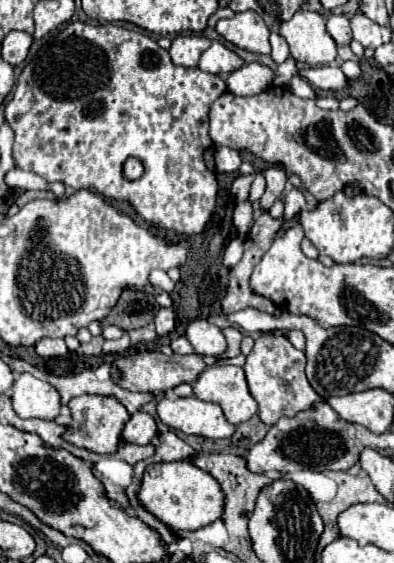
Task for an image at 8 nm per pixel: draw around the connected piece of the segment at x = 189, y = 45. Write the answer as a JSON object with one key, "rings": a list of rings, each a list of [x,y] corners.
{"rings":[[[176,36],[170,46],[170,58],[178,66],[196,66],[200,54],[210,46],[206,36]]]}

